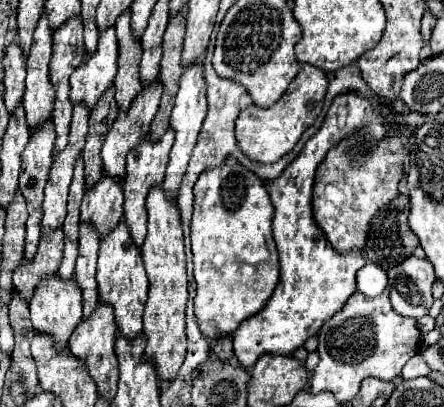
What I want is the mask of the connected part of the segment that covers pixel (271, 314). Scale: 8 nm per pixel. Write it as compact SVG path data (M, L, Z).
M341 93L333 99L323 127L313 135L299 157L269 185L271 203L275 207L272 220L273 239L279 251L281 277L269 303L233 333L233 351L243 367L253 367L263 353L291 355L311 335L315 335L325 321L345 307L345 301L355 293L355 273L365 265L361 253L337 255L327 243L323 231L317 227L311 211L311 189L315 169L325 159L327 151L343 137L365 129L367 145L375 145L385 135L385 119L371 107L369 99L355 93Z

